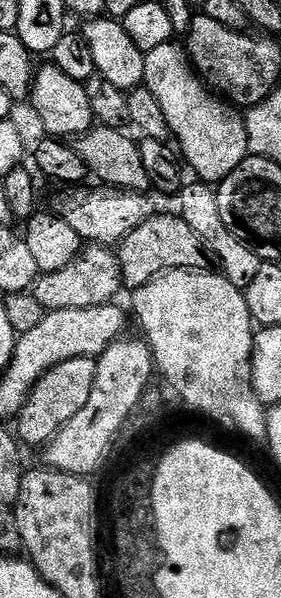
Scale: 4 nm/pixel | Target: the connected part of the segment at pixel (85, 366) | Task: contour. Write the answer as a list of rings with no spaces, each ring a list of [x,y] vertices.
[[[91,357],[66,359],[50,371],[46,371],[46,375],[42,375],[42,379],[36,381],[26,403],[20,408],[19,440],[25,446],[28,444],[40,447],[47,446],[48,442],[53,441],[58,431],[62,431],[62,427],[66,427],[66,423],[70,423],[70,419],[74,419],[74,415],[78,415],[78,411],[86,407],[86,403],[90,403],[90,391],[94,391],[95,374],[96,363]]]

